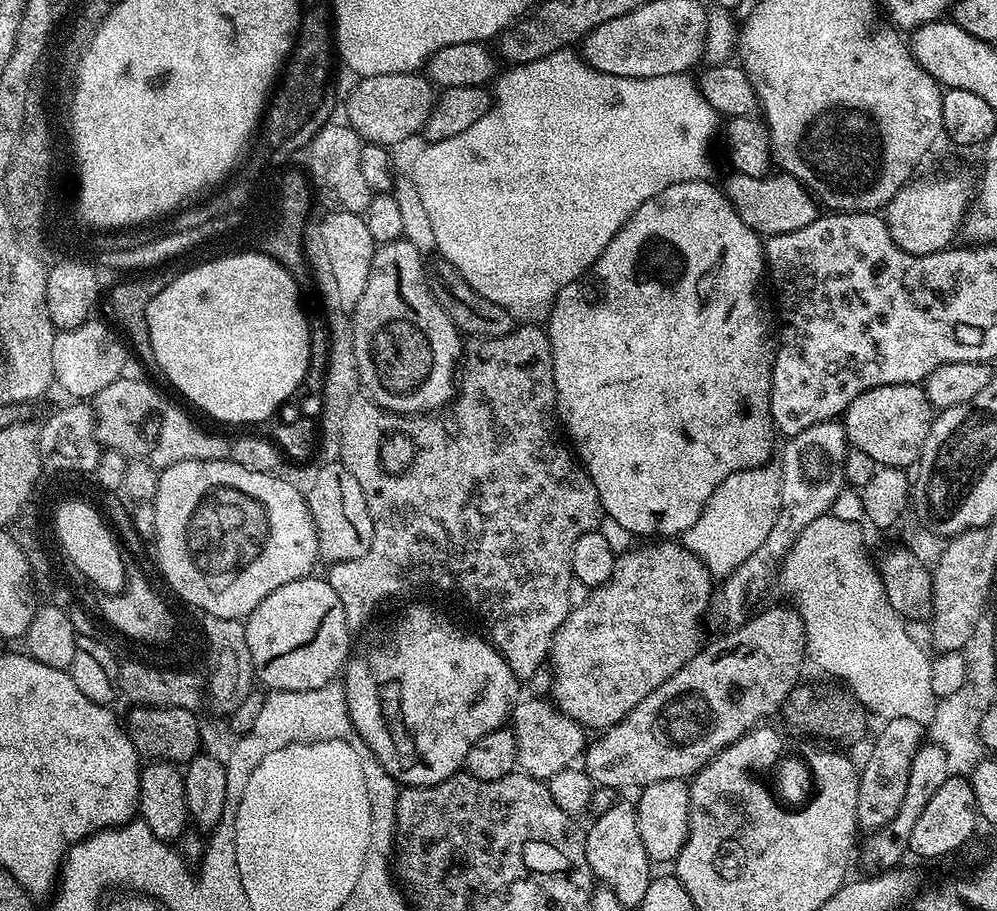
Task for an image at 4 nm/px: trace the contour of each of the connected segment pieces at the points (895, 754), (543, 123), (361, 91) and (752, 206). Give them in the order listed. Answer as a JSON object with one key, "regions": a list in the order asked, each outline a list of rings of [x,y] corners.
{"regions":[[[[894,718],[880,724],[880,733],[871,741],[869,757],[859,769],[858,810],[856,823],[865,833],[871,834],[886,827],[900,812],[906,798],[906,782],[910,782],[910,766],[914,754],[918,754],[920,745],[925,743],[925,725],[909,718]]],[[[571,51],[556,52],[552,57],[538,58],[529,64],[518,64],[509,67],[508,72],[501,71],[495,77],[490,95],[494,107],[487,112],[470,130],[462,130],[462,134],[454,134],[454,138],[433,140],[416,156],[412,164],[410,175],[412,183],[418,186],[418,194],[426,202],[426,210],[432,214],[434,222],[434,238],[436,252],[443,259],[449,260],[474,286],[482,298],[490,298],[490,302],[498,302],[502,310],[511,314],[516,322],[540,322],[552,310],[552,304],[558,294],[570,282],[574,282],[582,273],[592,267],[592,263],[610,246],[614,234],[622,230],[622,226],[654,194],[662,194],[666,186],[674,186],[683,180],[709,179],[708,171],[712,168],[712,143],[716,140],[716,127],[722,124],[722,117],[716,112],[710,102],[700,93],[697,81],[691,80],[688,74],[666,74],[665,76],[651,76],[650,78],[630,78],[629,76],[615,76],[591,68],[584,61],[583,55],[571,56]]],[[[416,72],[378,74],[355,81],[352,93],[344,104],[346,122],[360,139],[370,144],[393,146],[411,138],[415,132],[425,131],[428,115],[438,95],[427,75]]],[[[733,171],[731,175],[722,180],[723,190],[742,220],[760,233],[761,237],[790,234],[790,230],[802,230],[802,226],[810,226],[810,222],[816,220],[816,197],[794,177],[787,174],[751,176],[738,171]]]]}

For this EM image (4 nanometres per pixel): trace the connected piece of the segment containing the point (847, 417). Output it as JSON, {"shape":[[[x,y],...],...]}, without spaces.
{"shape":[[[887,384],[866,390],[850,402],[850,406],[842,413],[844,432],[852,448],[870,454],[877,466],[894,466],[911,469],[919,461],[920,451],[926,442],[926,434],[930,434],[930,426],[934,419],[934,409],[920,384]]]}

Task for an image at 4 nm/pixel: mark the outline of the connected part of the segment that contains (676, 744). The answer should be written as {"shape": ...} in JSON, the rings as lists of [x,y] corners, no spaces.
{"shape":[[[776,604],[757,616],[749,615],[739,628],[725,631],[725,636],[718,637],[713,644],[705,643],[658,690],[642,698],[626,718],[612,728],[603,729],[597,735],[600,737],[593,744],[591,741],[582,753],[583,771],[588,773],[593,785],[643,790],[647,784],[663,780],[687,781],[717,754],[745,739],[767,716],[775,717],[790,690],[801,683],[800,671],[806,666],[803,619],[795,606],[784,604]]]}

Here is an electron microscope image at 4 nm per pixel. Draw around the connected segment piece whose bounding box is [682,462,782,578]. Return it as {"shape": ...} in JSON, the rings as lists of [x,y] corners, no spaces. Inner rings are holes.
{"shape":[[[772,462],[761,468],[747,468],[730,474],[730,478],[714,490],[698,522],[682,533],[684,547],[708,567],[713,577],[729,576],[758,550],[758,546],[762,546],[762,542],[766,542],[766,534],[774,530],[774,522],[780,513],[781,490],[780,469]]]}

